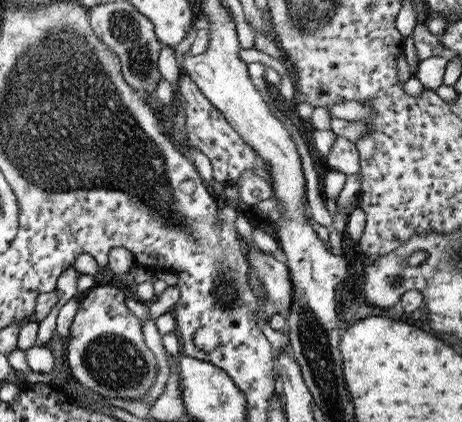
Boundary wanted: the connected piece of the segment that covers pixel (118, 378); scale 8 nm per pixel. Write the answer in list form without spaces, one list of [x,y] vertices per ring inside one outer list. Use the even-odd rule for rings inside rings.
[[[110,285],[90,288],[79,300],[62,358],[69,376],[80,387],[102,396],[132,400],[154,383],[156,360],[144,345],[140,320],[126,308],[124,298],[120,289]]]

